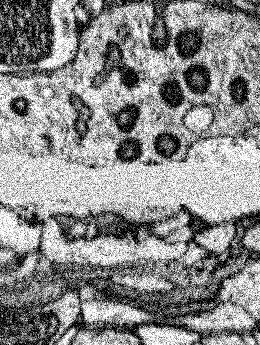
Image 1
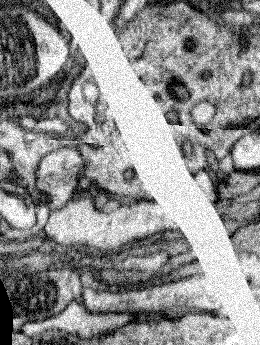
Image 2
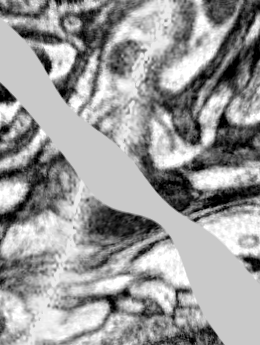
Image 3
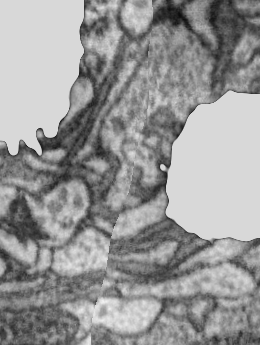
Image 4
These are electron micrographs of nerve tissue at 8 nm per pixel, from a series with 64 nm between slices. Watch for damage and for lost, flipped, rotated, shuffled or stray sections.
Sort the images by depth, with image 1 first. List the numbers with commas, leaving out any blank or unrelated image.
1, 2, 4, 3

